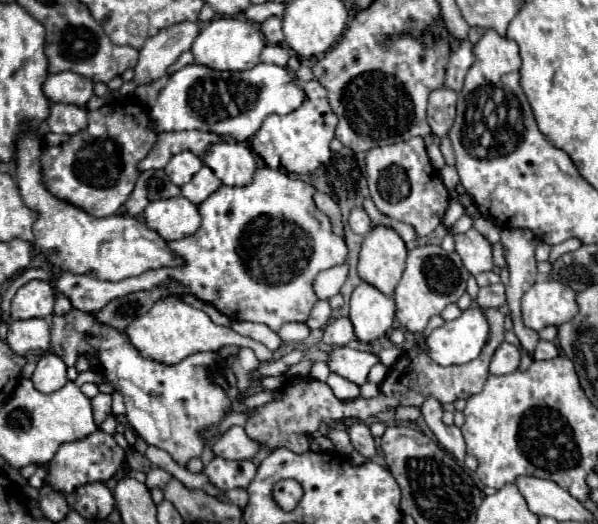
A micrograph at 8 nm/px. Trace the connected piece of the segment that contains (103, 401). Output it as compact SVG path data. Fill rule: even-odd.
M110 394L94 396L92 398L92 408L94 408L94 420L100 426L112 414L112 396Z

